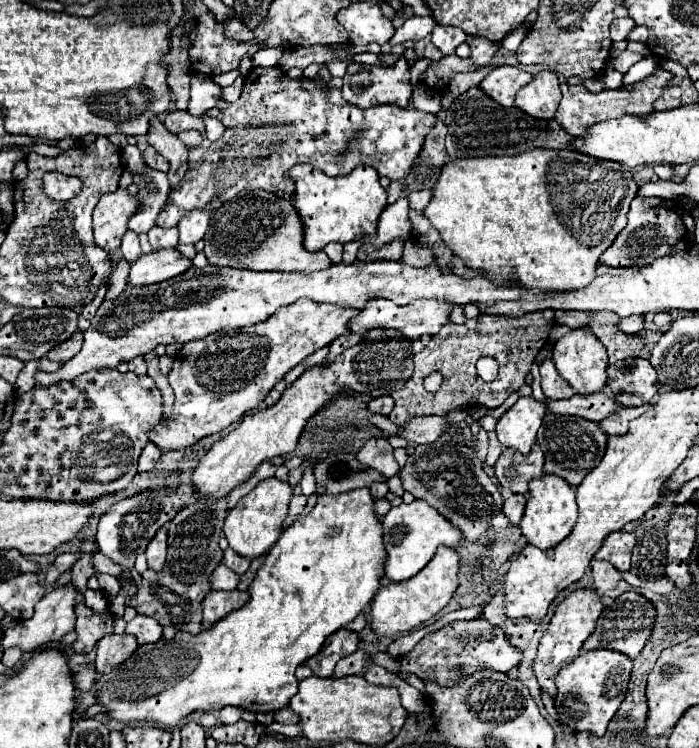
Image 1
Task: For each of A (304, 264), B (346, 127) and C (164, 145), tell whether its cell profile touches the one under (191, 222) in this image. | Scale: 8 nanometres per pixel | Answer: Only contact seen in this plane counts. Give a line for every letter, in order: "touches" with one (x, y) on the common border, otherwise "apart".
A: touches (208, 226)
B: touches (190, 210)
C: apart

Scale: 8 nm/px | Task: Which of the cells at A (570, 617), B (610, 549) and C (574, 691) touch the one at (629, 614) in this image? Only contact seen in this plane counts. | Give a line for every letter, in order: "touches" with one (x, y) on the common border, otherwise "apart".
A: touches (594, 628)
B: apart
C: touches (609, 649)

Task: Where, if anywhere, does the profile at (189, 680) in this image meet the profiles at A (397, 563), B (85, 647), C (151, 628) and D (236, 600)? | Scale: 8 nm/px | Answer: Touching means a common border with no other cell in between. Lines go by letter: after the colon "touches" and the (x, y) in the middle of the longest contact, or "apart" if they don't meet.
A: touches (383, 547)
B: apart
C: touches (150, 643)
D: touches (229, 613)

